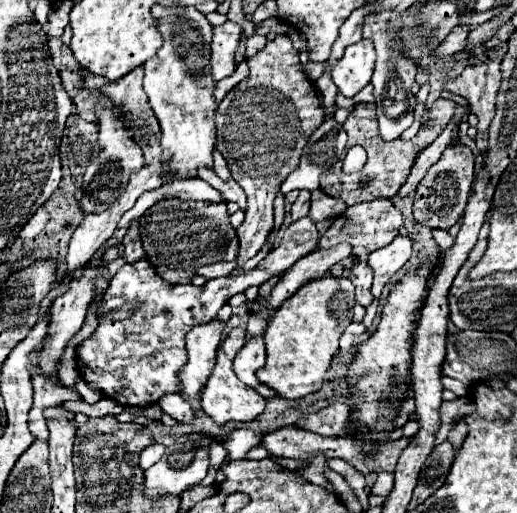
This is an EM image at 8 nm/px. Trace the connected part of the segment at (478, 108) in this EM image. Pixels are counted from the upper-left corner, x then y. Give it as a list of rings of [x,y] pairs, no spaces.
[[[500,59],[468,65],[462,75],[446,83],[446,91],[466,97],[472,113],[480,119],[476,145],[488,143],[488,125],[494,117],[494,97],[500,87]]]

